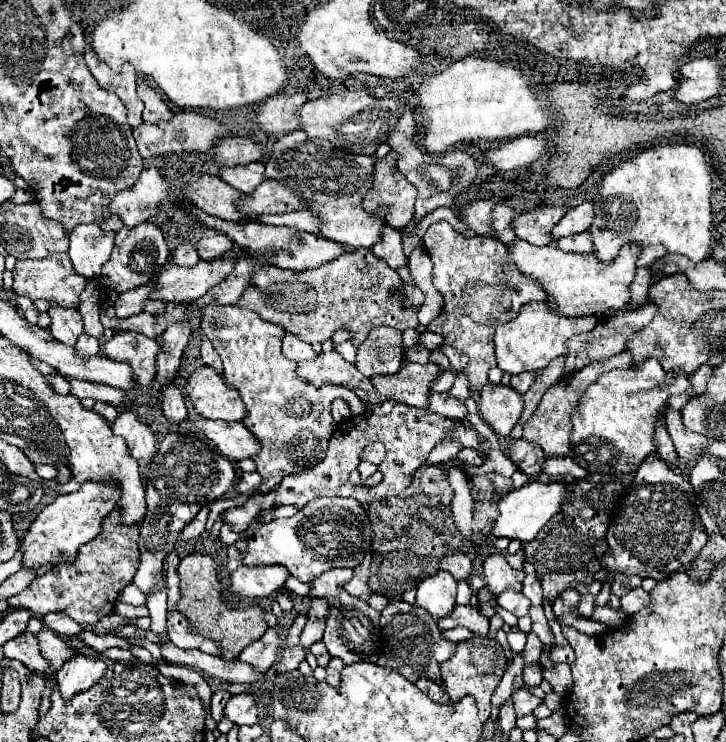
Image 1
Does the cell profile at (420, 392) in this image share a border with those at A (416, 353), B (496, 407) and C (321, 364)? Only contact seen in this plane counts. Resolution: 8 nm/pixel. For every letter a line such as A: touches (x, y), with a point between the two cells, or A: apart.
A: touches (418, 362)
B: apart
C: touches (367, 390)

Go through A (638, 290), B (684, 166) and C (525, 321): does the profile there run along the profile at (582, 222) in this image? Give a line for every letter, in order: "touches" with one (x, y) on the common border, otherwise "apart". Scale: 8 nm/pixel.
A: apart
B: touches (594, 215)
C: apart

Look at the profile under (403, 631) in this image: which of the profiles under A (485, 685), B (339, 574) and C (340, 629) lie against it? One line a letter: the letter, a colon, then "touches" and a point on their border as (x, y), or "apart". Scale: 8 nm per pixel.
A: touches (439, 667)
B: apart
C: touches (382, 640)

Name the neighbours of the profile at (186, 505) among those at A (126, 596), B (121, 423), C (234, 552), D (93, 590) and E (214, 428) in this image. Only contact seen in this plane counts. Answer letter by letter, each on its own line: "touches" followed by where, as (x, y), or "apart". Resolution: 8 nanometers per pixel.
A: touches (139, 590)
B: touches (151, 458)
C: apart
D: touches (139, 552)
E: touches (218, 450)

